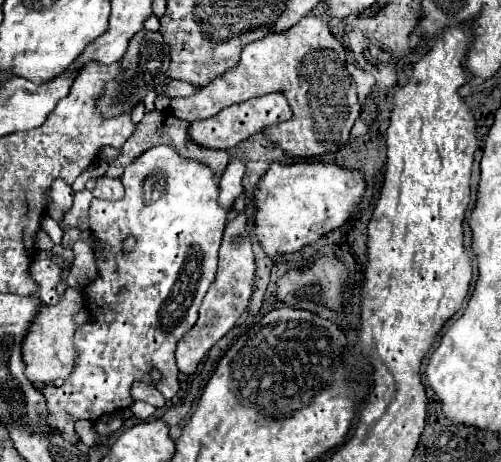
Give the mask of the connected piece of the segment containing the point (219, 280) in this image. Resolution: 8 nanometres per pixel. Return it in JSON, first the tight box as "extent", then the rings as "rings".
{"extent":[178,212,254,374],"rings":[[[248,212],[234,216],[234,220],[228,220],[224,238],[222,242],[232,242],[232,244],[222,244],[220,246],[220,260],[218,260],[218,274],[212,286],[208,288],[202,306],[200,306],[200,318],[196,326],[182,336],[178,342],[178,368],[184,374],[192,374],[200,360],[208,354],[208,350],[238,322],[238,318],[244,314],[250,294],[252,294],[252,280],[254,280],[254,254],[252,254],[252,228],[254,224],[250,222]]]}

